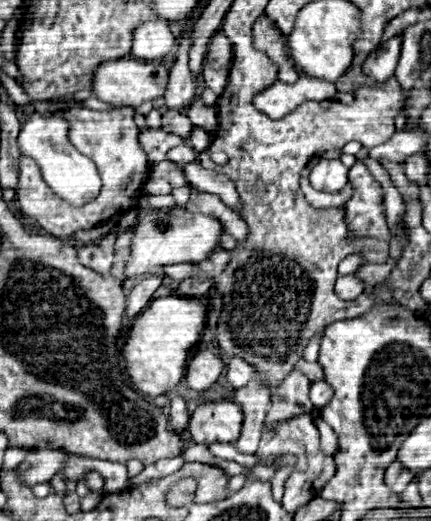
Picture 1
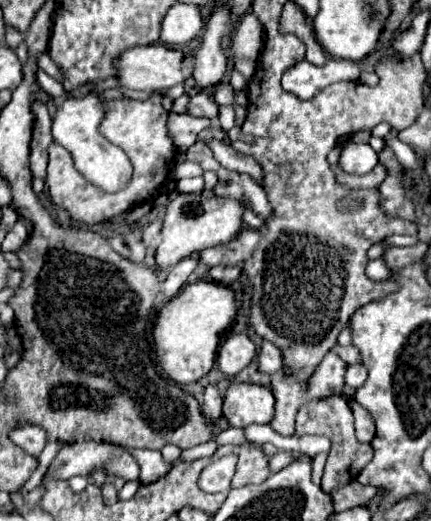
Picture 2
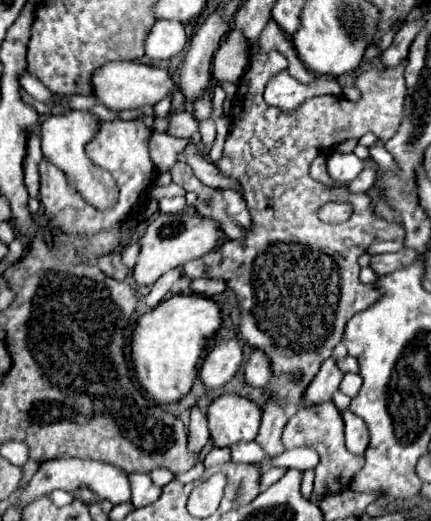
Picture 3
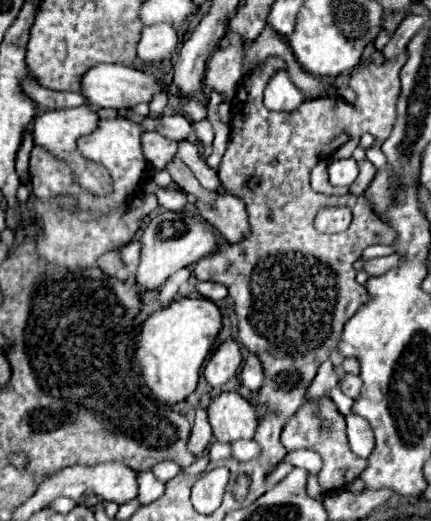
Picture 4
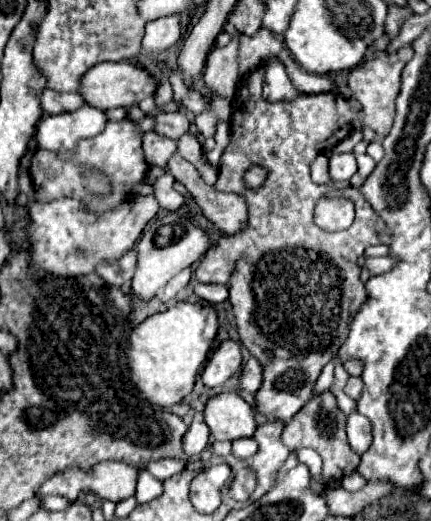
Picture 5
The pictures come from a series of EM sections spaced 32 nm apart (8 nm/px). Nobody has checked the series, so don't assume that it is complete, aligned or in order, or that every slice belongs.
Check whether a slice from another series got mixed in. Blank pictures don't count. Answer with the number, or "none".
none

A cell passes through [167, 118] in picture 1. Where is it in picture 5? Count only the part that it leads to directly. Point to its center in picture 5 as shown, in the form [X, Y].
[170, 125]

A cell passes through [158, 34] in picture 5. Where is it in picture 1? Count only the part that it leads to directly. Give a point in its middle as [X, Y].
[153, 40]

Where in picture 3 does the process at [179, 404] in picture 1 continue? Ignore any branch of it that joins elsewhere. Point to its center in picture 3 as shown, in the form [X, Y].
[198, 436]

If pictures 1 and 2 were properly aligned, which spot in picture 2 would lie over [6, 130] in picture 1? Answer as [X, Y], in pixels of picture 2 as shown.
[36, 122]

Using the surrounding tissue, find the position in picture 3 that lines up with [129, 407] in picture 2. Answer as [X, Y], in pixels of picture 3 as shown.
[115, 426]

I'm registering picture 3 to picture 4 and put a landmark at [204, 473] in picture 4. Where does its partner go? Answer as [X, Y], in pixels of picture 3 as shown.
[200, 478]

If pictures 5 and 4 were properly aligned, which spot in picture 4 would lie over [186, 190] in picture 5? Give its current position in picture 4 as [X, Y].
[184, 191]

